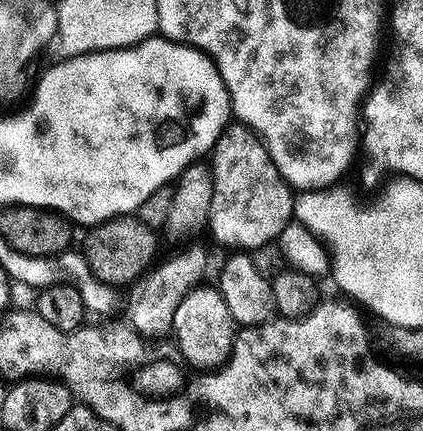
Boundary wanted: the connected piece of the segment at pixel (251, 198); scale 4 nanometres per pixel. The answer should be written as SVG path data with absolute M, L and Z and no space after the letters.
M232 121L228 123L227 128L223 130L219 140L215 142L213 148L213 156L214 155L215 161L212 160L210 162L213 175L213 201L209 218L209 228L211 227L211 231L215 234L216 239L221 243L224 243L225 246L231 247L227 249L251 249L247 247L263 247L266 243L274 244L276 240L278 240L281 229L285 229L285 225L289 225L293 222L295 213L295 195L293 194L293 188L281 177L277 165L273 165L273 157L269 157L269 149L265 149L265 145L259 140L259 136L256 135L246 123Z

